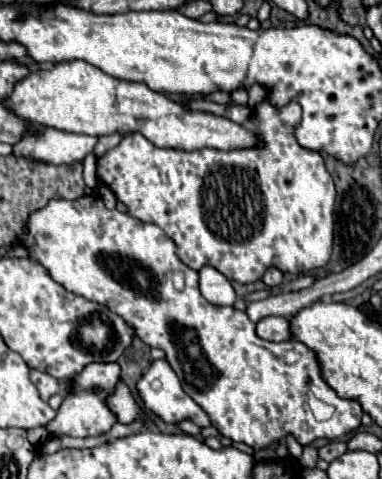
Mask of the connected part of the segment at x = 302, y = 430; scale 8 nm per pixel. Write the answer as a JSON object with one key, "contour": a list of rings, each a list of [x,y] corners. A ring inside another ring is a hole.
{"contour":[[[84,195],[84,197],[80,197],[80,199],[74,199],[74,201],[68,201],[68,199],[50,199],[50,203],[48,203],[46,207],[42,207],[42,209],[38,209],[38,211],[32,211],[32,213],[28,215],[28,223],[26,223],[26,227],[24,227],[24,231],[22,231],[22,235],[20,235],[18,241],[20,241],[20,245],[24,245],[24,247],[28,249],[28,257],[30,257],[32,261],[40,263],[56,283],[64,285],[68,291],[72,291],[72,293],[76,293],[76,295],[80,295],[80,297],[84,297],[84,299],[94,299],[96,303],[106,305],[110,311],[114,311],[116,315],[120,315],[126,323],[130,323],[130,325],[134,327],[136,335],[138,335],[144,343],[148,343],[150,347],[160,347],[160,349],[166,353],[166,359],[168,359],[170,367],[172,367],[174,373],[178,375],[178,379],[180,379],[180,383],[182,383],[182,389],[208,413],[212,425],[214,425],[224,437],[232,439],[234,443],[246,443],[246,445],[252,447],[254,451],[260,451],[260,449],[266,449],[266,447],[274,445],[274,443],[284,441],[288,435],[294,435],[300,445],[310,445],[314,439],[324,439],[324,437],[326,437],[326,439],[338,439],[338,437],[344,437],[344,435],[348,435],[348,433],[352,433],[352,431],[358,429],[360,417],[362,417],[362,413],[364,413],[362,407],[360,407],[356,401],[340,399],[340,397],[322,381],[322,377],[320,377],[320,367],[318,367],[318,361],[316,361],[314,353],[312,353],[306,345],[302,345],[302,343],[298,343],[298,341],[272,343],[272,341],[260,339],[260,337],[254,333],[254,323],[252,323],[250,319],[246,319],[246,317],[240,317],[240,315],[246,315],[244,311],[238,311],[238,309],[234,309],[234,307],[216,307],[216,305],[208,303],[208,301],[200,295],[200,291],[198,291],[198,273],[192,271],[190,267],[186,267],[186,265],[178,259],[178,255],[176,255],[176,245],[162,233],[160,227],[156,227],[156,225],[152,225],[152,223],[142,223],[142,221],[138,221],[138,219],[126,215],[126,213],[120,213],[118,209],[108,211],[100,195]],[[176,271],[184,271],[184,277],[186,277],[184,291],[176,291],[174,285],[172,285],[172,275],[174,275]],[[308,389],[310,389],[320,401],[324,401],[324,403],[336,407],[332,419],[328,419],[328,421],[316,421],[316,419],[314,419],[312,411],[310,411],[308,405],[306,405],[306,397],[304,397],[304,393],[306,393]]]}

